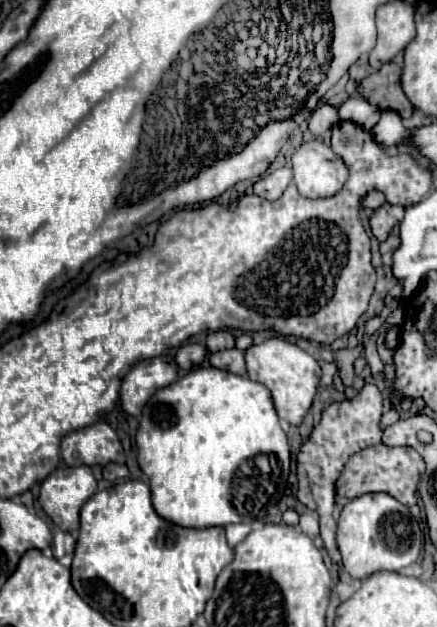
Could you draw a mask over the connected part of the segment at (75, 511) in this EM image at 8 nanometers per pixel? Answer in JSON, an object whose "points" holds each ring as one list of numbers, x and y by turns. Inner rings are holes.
{"points":[[61,466,41,482,39,504,61,530,73,532,79,530,79,510,95,494,95,488,89,466]]}

